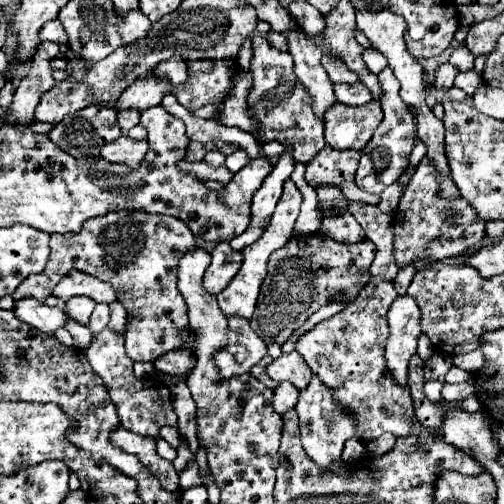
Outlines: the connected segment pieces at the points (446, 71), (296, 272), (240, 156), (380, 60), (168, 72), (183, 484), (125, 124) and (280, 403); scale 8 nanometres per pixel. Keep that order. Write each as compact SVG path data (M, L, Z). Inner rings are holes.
M442 64L438 70L436 70L436 88L438 90L448 90L448 88L452 88L452 84L454 84L454 78L456 78L456 74L458 74L460 70L456 68L456 66L452 66L452 64Z
M296 236L276 250L268 260L268 274L260 286L256 314L250 328L264 340L284 344L316 310L330 304L332 298L344 296L352 302L370 280L370 264L376 256L376 246L370 242L336 242L328 236Z
M236 150L234 154L230 154L230 156L226 158L226 166L228 166L232 172L242 170L244 164L248 164L248 154L244 154L244 150Z
M364 50L364 62L372 74L380 74L388 66L384 54L380 54L378 50Z
M172 58L168 62L158 64L154 74L164 74L164 78L168 78L172 82L172 86L180 86L180 82L184 82L184 78L188 78L184 74L184 60L180 60L180 58Z
M188 462L188 466L178 474L180 476L180 488L182 490L188 490L192 486L200 486L202 484L202 478L200 478L200 472L198 472L198 464L196 462Z
M120 110L118 112L118 124L122 128L122 132L126 134L132 126L136 126L140 122L140 112L138 110Z
M282 382L276 390L274 390L274 410L278 414L284 414L286 410L296 406L296 398L298 398L298 390L290 384L290 382Z

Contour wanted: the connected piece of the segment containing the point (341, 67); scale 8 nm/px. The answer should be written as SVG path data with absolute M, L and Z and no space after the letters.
M324 54L322 66L326 68L332 82L344 82L344 84L356 84L358 82L358 74L348 70L348 66L340 58L336 58L334 54Z

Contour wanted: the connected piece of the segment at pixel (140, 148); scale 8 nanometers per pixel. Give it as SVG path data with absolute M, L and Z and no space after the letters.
M120 136L116 142L106 144L100 150L100 156L106 158L108 162L118 162L118 164L136 168L136 166L140 166L146 150L148 150L146 140L132 140L128 136Z

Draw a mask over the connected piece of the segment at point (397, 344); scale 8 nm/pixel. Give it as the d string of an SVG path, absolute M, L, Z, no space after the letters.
M398 296L388 312L390 336L386 342L386 364L388 372L398 386L406 386L408 362L416 354L420 330L420 308L410 296Z

